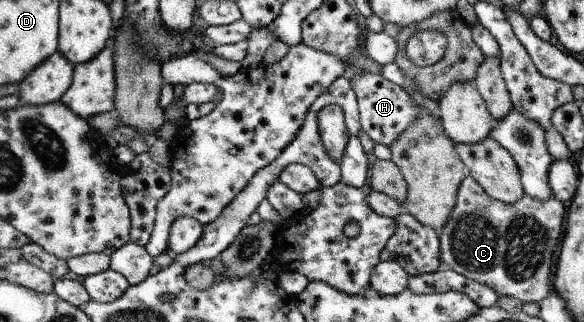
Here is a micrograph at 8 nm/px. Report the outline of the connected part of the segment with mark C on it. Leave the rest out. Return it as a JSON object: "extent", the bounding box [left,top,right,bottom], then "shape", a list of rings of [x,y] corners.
{"extent":[439,175,565,304],"shape":[[[467,175],[460,185],[456,207],[448,223],[439,231],[441,267],[492,287],[498,298],[507,295],[519,299],[523,304],[530,301],[539,304],[547,297],[547,293],[551,293],[551,263],[554,263],[553,253],[563,233],[563,217],[565,207],[553,196],[541,201],[524,194],[515,203],[506,204],[489,197],[480,182]]]}

